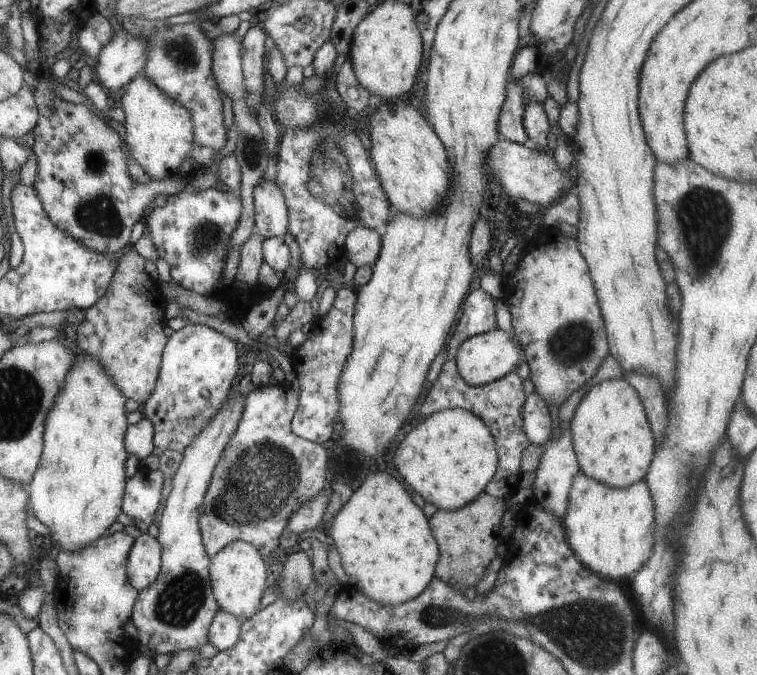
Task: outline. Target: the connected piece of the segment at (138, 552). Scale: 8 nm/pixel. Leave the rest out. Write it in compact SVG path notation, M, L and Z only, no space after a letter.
M146 532L134 539L126 560L126 577L139 592L157 578L160 569L161 547L155 537Z

